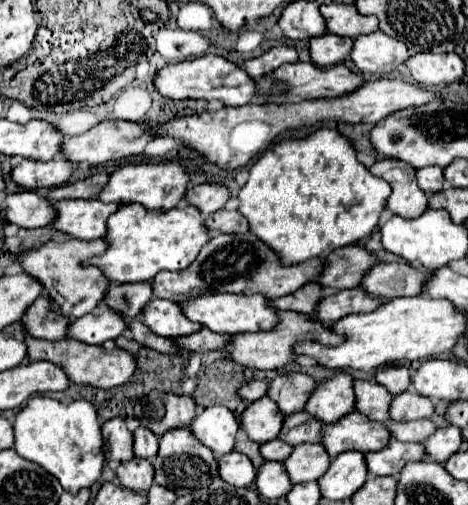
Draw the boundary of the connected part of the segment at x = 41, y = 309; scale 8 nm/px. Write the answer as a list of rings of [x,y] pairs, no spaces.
[[[40,296],[32,302],[32,306],[26,308],[20,322],[24,324],[24,330],[34,338],[62,340],[70,320],[64,320],[64,316],[52,316],[52,312],[48,312],[48,300]]]

